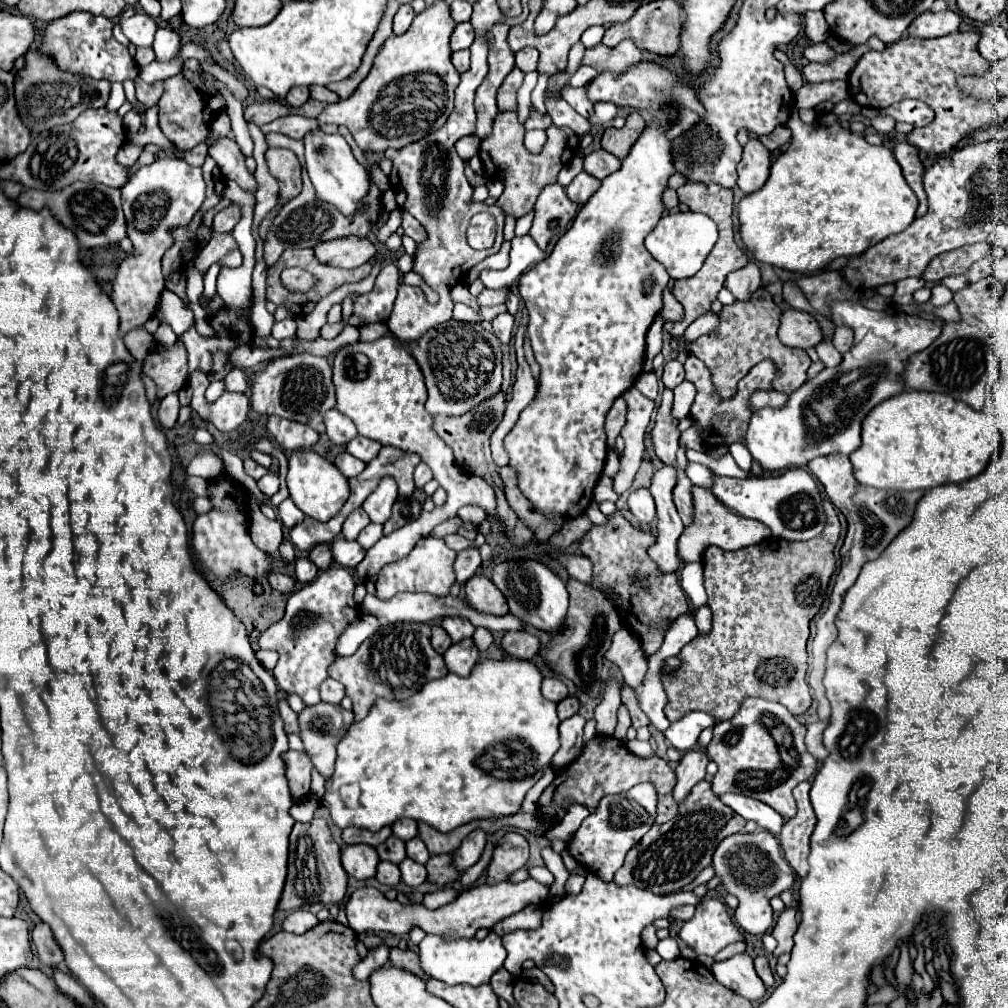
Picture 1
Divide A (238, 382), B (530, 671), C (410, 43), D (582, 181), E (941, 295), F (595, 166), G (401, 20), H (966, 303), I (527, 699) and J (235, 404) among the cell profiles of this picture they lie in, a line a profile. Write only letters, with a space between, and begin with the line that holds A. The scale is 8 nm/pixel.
A
B I
C
D
E
F
G
H
J

